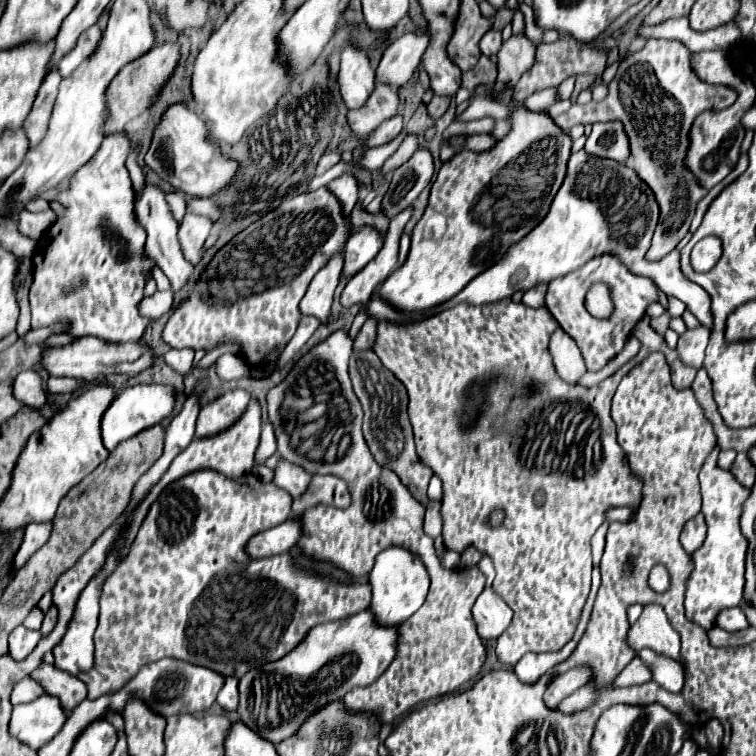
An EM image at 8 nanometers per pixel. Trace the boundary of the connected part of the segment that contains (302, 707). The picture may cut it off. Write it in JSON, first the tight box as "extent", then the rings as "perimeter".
{"extent":[236,610,396,744],"perimeter":[[[370,610],[314,626],[284,658],[248,670],[240,678],[240,702],[236,710],[240,720],[272,744],[290,738],[316,710],[342,700],[356,686],[372,684],[392,662],[396,636],[396,628],[378,626]]]}

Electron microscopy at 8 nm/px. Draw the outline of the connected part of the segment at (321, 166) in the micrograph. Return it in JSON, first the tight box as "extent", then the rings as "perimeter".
{"extent":[316,152,340,176],"perimeter":[[[326,152],[326,154],[322,154],[322,158],[318,160],[318,166],[316,166],[316,176],[320,176],[320,174],[324,174],[328,168],[332,168],[336,162],[340,162],[340,154],[336,154],[336,152]]]}

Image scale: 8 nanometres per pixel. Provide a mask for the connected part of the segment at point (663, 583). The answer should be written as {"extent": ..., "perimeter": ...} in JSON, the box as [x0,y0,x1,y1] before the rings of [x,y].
{"extent":[648,565,670,593],"perimeter":[[[656,565],[649,574],[648,584],[655,592],[662,593],[669,588],[670,580],[667,569],[662,565]]]}

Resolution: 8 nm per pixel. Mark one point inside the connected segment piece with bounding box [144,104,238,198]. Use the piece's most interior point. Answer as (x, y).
(180, 153)

